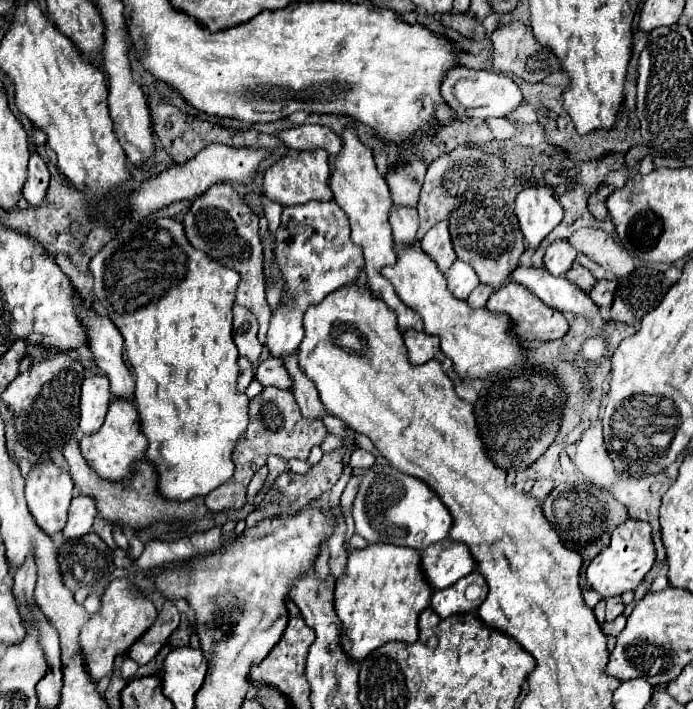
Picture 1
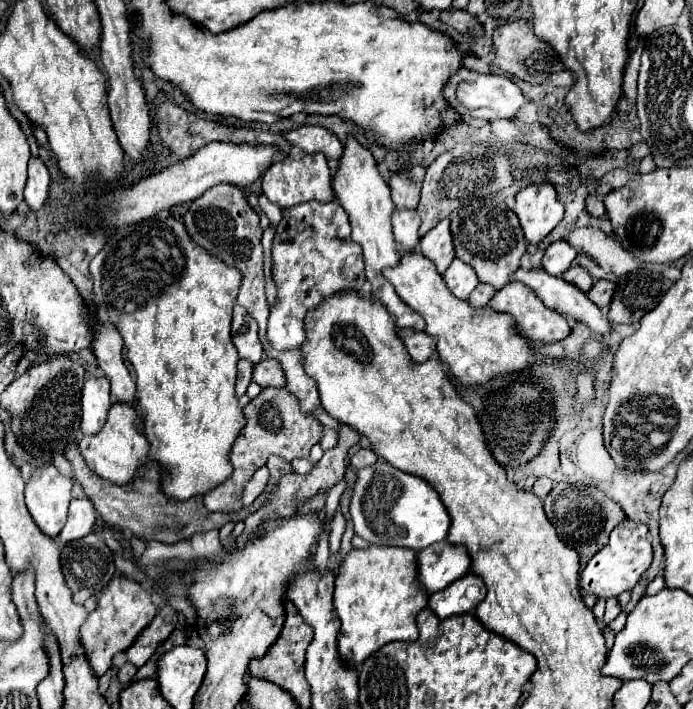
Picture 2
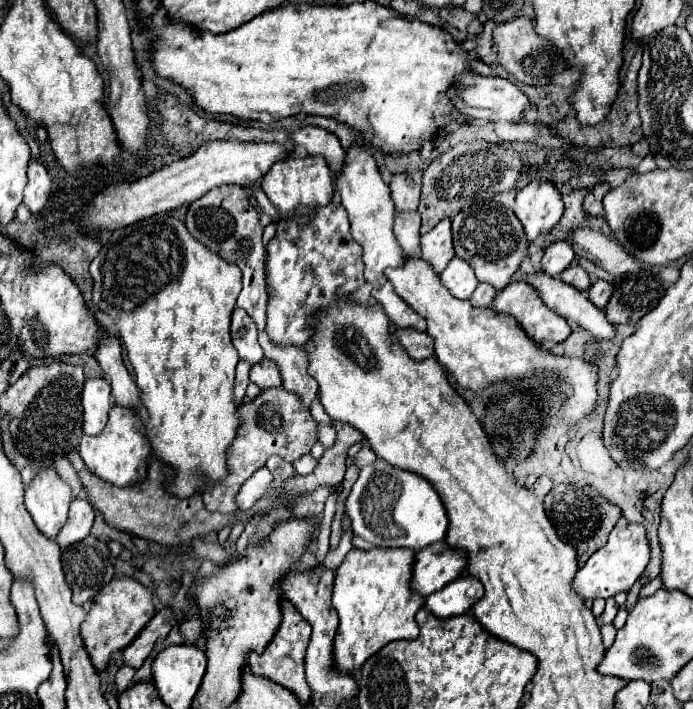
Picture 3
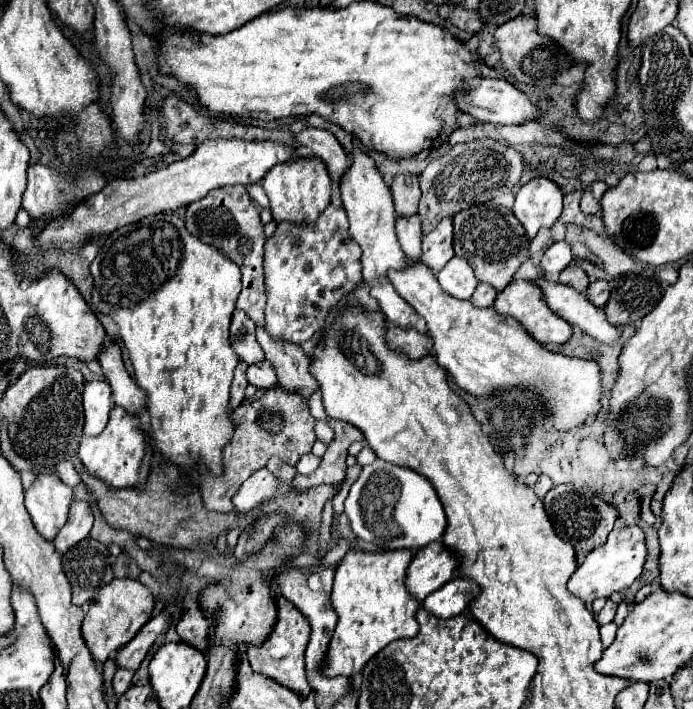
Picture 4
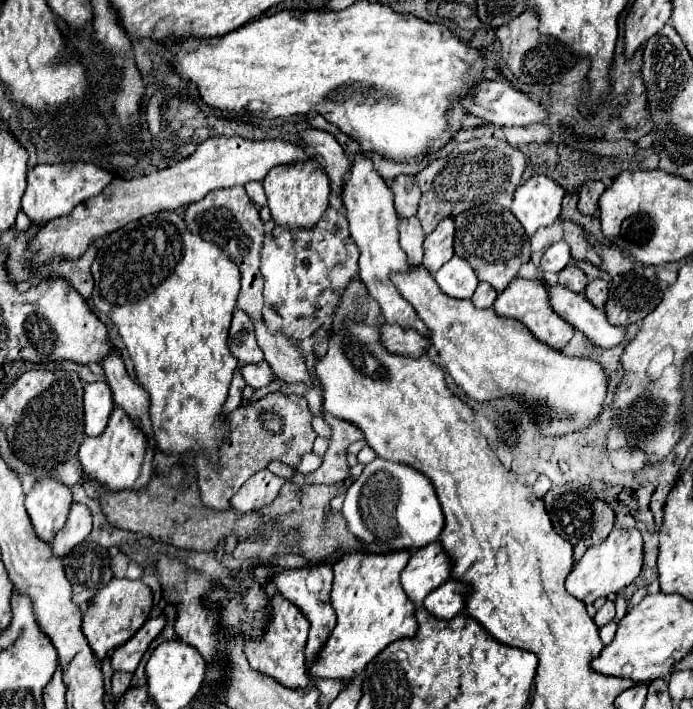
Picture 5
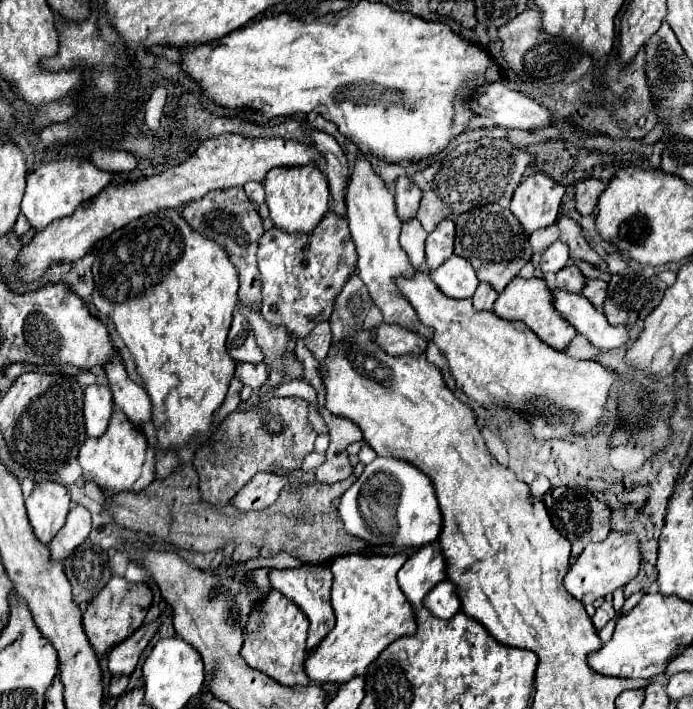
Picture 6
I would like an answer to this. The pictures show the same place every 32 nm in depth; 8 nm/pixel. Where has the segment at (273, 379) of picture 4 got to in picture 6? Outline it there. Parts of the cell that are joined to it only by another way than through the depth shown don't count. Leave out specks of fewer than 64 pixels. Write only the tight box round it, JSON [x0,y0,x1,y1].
[234,362,268,390]

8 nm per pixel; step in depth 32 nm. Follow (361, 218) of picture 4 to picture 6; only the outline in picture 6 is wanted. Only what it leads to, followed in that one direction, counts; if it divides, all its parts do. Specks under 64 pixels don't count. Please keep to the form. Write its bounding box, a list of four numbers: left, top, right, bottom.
[344,156,432,340]

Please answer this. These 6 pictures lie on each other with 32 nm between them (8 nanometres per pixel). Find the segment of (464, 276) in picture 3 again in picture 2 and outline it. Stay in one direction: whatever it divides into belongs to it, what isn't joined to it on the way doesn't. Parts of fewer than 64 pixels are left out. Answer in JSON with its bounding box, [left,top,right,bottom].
[444,258,478,300]

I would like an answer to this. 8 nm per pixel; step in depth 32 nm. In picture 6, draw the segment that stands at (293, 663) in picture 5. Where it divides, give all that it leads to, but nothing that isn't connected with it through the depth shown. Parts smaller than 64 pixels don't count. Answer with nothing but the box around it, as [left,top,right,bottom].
[242,592,308,686]

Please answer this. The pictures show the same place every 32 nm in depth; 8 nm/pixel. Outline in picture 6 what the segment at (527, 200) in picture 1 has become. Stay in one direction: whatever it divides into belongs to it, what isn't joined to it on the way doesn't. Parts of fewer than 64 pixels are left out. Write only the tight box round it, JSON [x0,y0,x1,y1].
[510,174,564,234]

